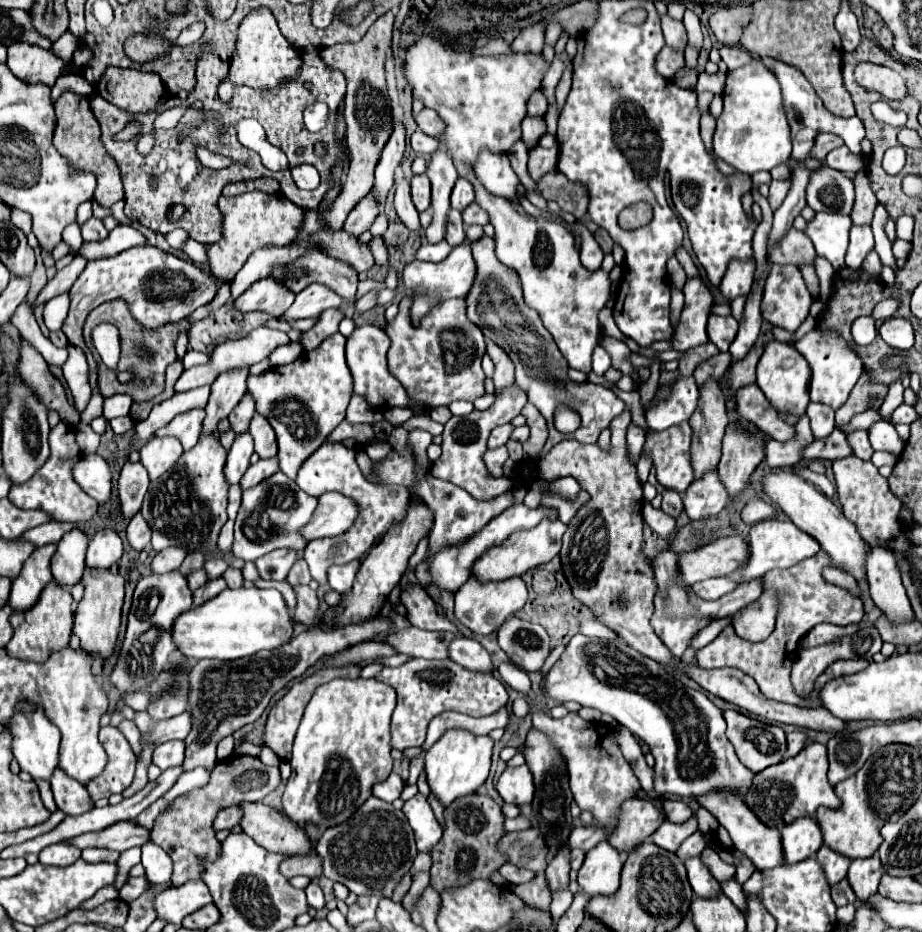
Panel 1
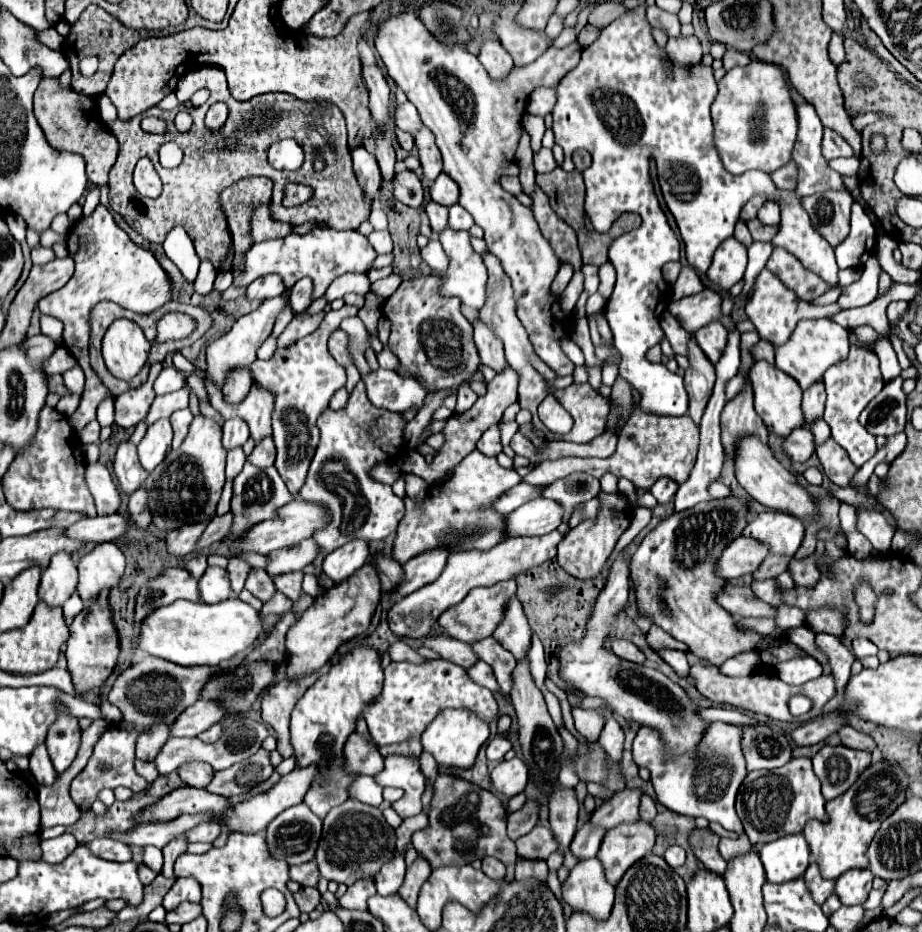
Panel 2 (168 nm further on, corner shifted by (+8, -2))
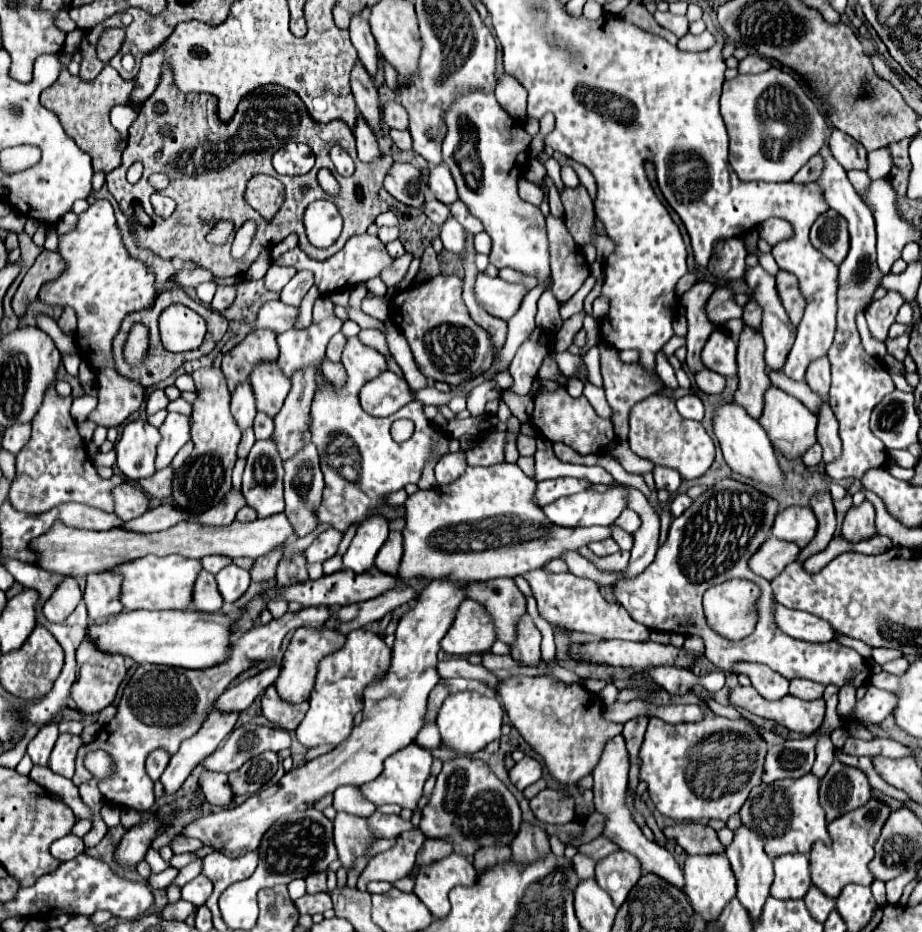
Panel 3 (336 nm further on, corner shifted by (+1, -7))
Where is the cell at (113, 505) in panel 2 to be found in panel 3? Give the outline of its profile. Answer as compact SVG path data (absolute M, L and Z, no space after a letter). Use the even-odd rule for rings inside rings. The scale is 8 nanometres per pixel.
M119 484L113 488L113 500L115 500L115 514L127 522L131 518L137 518L149 510L151 498L139 490L135 484Z

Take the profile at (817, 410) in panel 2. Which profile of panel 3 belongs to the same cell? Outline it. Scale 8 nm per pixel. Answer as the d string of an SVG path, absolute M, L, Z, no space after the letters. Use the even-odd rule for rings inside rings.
M821 358L819 362L813 362L807 370L807 378L805 382L809 384L809 388L819 394L821 398L829 396L829 386L831 386L831 374L829 374L829 360Z

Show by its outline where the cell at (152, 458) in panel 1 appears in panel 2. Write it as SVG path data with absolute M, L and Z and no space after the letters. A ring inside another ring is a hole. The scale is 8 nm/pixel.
M160 419L152 423L144 435L144 439L138 443L138 457L146 471L156 469L164 457L170 453L172 443L172 425L168 419Z

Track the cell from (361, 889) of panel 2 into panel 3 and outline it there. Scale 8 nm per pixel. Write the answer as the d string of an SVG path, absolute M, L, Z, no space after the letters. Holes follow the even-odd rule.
M421 830L403 832L391 850L381 852L369 860L369 864L365 866L365 870L359 876L357 890L369 892L367 884L373 880L395 882L395 880L407 876L415 866L415 854L423 846L423 842L425 842L425 836Z

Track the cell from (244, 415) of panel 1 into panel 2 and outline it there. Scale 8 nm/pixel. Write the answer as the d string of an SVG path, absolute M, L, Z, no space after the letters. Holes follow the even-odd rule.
M232 369L232 373L228 373L228 381L224 381L222 385L222 393L224 399L228 403L240 403L246 393L252 387L252 371L248 369Z

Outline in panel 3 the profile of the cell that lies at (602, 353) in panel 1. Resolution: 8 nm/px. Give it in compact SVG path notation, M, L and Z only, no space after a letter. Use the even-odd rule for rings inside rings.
M579 312L579 314L575 314L575 316L571 316L569 320L563 322L561 330L557 332L557 342L555 342L555 350L557 352L569 350L569 346L573 344L575 334L583 328L583 316L585 316L585 312Z

